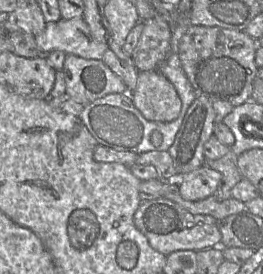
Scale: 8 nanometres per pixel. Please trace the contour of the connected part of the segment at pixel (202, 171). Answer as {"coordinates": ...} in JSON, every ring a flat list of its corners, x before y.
{"coordinates":[[206,164,177,178,181,197,188,201,199,201,217,192,221,173]]}

